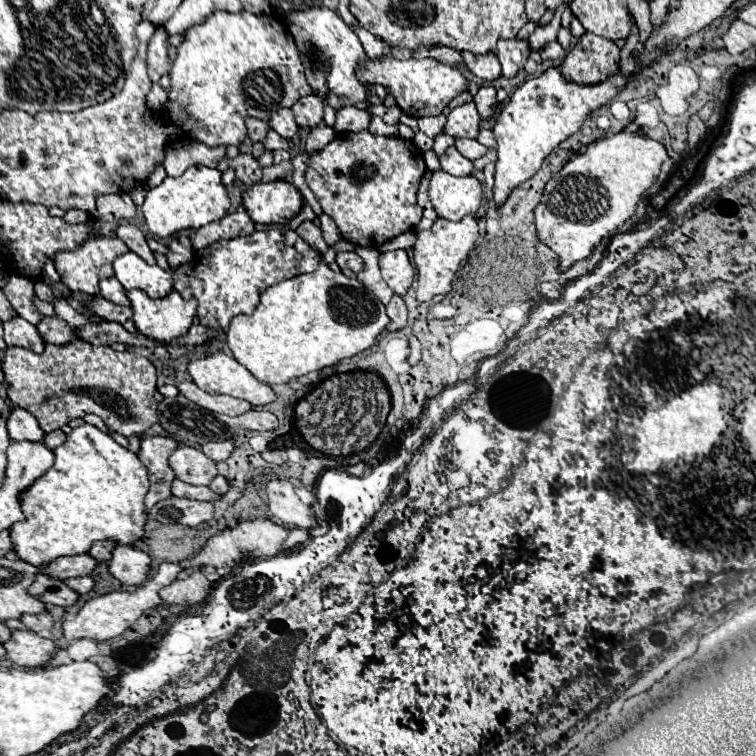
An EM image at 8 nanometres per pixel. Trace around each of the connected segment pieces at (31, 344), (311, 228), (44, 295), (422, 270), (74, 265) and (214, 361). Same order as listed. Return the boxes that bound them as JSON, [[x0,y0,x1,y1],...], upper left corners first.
[[4,314,44,354],[296,220,328,252],[34,280,55,303],[414,216,478,302],[54,236,128,296],[188,352,276,406]]

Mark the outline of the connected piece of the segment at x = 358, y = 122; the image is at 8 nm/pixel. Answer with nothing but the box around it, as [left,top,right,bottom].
[334,106,370,132]

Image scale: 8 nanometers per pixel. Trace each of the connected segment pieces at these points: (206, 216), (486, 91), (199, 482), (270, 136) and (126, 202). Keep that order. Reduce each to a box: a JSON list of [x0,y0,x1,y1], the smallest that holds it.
[[142,166,230,238],[474,86,498,120],[170,446,218,486],[264,130,288,150],[96,192,136,222]]

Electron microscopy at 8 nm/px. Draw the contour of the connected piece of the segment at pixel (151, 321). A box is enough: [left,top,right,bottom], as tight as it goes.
[128,290,198,342]

